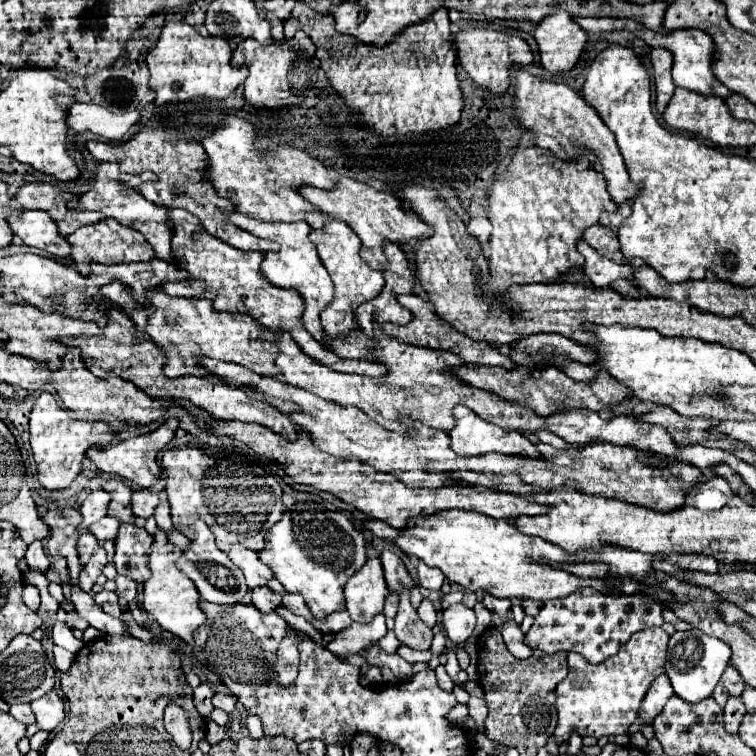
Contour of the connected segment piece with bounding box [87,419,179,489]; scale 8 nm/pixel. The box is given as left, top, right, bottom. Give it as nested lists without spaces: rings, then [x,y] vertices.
[[[169,419],[165,421],[157,431],[153,433],[147,433],[147,435],[139,435],[139,437],[133,437],[133,439],[127,439],[119,445],[113,445],[113,447],[107,447],[107,449],[89,449],[87,451],[87,457],[95,463],[95,467],[103,473],[113,473],[113,475],[119,475],[123,479],[129,479],[133,483],[137,483],[139,487],[153,487],[155,481],[159,479],[161,475],[161,467],[157,463],[157,455],[159,451],[163,451],[169,441],[175,437],[175,431],[179,427],[179,421],[177,419]]]

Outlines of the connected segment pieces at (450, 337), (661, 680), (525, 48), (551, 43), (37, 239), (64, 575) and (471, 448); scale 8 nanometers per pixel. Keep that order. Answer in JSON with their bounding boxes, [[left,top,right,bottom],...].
[[383,295,515,371],[639,673,673,723],[455,27,533,95],[533,13,587,73],[9,211,71,259],[45,559,71,583],[449,405,541,457]]

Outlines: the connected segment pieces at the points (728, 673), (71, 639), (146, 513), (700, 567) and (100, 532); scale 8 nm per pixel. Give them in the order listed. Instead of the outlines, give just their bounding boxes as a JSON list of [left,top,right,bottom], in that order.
[[713,667,745,707],[51,623,83,653],[131,491,159,517],[677,555,717,573],[89,517,119,541]]

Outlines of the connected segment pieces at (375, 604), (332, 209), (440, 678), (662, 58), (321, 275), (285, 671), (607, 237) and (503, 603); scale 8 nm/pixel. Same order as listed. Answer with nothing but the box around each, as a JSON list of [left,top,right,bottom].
[[345,547,389,623],[301,179,433,273],[435,664,455,691],[651,49,675,113],[227,211,333,345],[275,629,301,687],[583,225,625,263],[481,593,511,617]]

